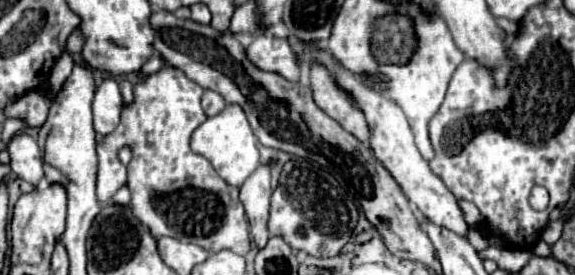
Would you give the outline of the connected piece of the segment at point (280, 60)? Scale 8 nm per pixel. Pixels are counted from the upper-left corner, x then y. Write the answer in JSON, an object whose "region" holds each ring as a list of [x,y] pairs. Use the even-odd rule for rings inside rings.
{"region":[[[258,34],[254,42],[246,48],[248,60],[266,72],[276,72],[286,80],[296,82],[300,78],[300,66],[286,38],[276,38],[272,34]]]}

